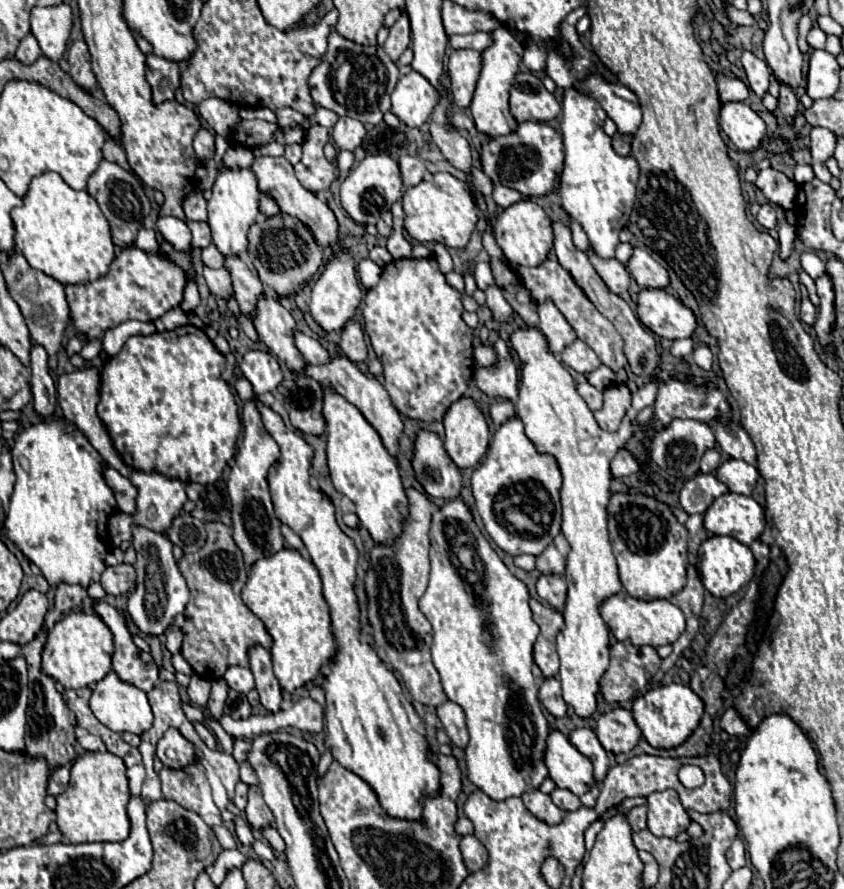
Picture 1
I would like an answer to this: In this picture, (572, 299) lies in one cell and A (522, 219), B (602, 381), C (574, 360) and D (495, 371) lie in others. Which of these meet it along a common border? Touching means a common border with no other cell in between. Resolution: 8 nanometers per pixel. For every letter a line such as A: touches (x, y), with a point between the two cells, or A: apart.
A: touches (533, 266)
B: touches (608, 367)
C: touches (591, 348)
D: apart

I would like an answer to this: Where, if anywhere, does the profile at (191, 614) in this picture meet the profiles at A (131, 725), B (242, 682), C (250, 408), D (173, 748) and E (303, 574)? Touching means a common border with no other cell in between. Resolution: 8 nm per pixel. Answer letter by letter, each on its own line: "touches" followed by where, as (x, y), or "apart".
A: apart
B: touches (234, 665)
C: touches (239, 548)
D: apart
E: touches (254, 613)

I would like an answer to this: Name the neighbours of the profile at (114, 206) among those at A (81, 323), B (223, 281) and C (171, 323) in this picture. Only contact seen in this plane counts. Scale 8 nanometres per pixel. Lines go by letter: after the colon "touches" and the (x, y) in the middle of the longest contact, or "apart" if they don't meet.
A: touches (125, 247)
B: apart
C: apart

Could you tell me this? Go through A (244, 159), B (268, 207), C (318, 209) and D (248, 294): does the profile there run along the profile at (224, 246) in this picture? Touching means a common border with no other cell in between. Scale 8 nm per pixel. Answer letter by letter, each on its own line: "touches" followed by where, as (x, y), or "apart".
A: touches (235, 167)
B: touches (258, 203)
C: touches (255, 178)
D: touches (233, 254)

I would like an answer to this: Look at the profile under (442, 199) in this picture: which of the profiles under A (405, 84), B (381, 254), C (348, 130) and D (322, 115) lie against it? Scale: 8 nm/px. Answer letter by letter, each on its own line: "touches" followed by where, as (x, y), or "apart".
A: apart
B: apart
C: apart
D: apart

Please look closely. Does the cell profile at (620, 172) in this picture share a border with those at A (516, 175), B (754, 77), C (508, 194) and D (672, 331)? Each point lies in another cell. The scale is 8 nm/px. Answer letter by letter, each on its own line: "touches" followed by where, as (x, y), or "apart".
A: touches (563, 158)
B: apart
C: apart
D: apart

